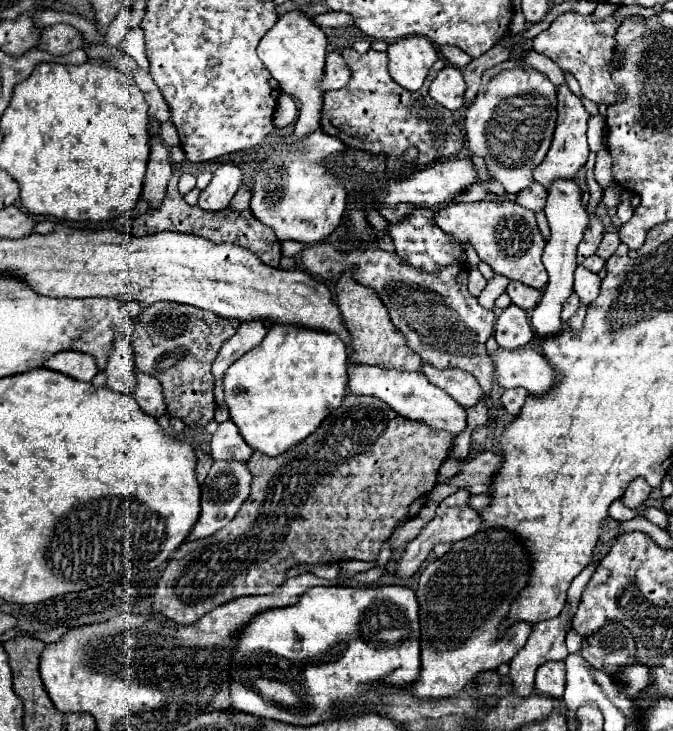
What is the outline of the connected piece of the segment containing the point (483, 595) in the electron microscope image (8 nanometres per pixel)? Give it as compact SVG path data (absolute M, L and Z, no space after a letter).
M488 528L478 530L474 536L454 542L450 552L442 558L428 564L428 568L420 574L420 586L416 590L420 604L420 628L422 628L422 672L414 682L412 692L424 698L446 698L456 696L470 680L474 680L480 672L494 670L502 662L510 662L514 654L526 644L532 624L530 622L514 622L500 634L500 624L504 624L506 614L512 604L518 600L520 592L530 582L532 556L524 546L524 540L514 532L504 528Z

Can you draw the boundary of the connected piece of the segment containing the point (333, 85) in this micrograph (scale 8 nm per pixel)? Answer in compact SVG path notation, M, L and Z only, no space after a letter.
M330 52L326 56L326 66L324 66L324 76L320 80L320 88L326 90L340 90L346 86L350 80L350 70L344 62L344 58L338 52Z

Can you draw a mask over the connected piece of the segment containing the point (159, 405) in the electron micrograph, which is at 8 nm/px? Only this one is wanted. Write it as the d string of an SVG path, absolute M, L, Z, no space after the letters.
M136 370L136 378L138 378L138 388L134 392L134 398L138 400L140 408L154 418L166 416L168 412L166 412L166 402L164 402L160 382L148 374L138 372L138 370Z

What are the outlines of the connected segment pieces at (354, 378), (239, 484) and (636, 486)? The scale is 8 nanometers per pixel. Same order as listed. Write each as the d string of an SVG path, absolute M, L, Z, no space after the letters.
M350 364L350 392L356 396L374 396L394 408L398 414L426 422L434 428L444 428L448 432L462 432L466 428L466 410L456 404L448 394L428 382L420 372L400 372L384 366Z
M214 462L206 482L202 484L202 500L200 500L200 518L196 520L194 528L188 534L188 540L202 540L224 528L232 516L236 516L240 504L248 498L248 486L250 486L250 472L246 464L230 464L230 462Z
M634 478L634 480L628 484L628 488L626 488L624 496L622 496L622 502L624 502L626 506L630 506L630 508L638 508L638 506L642 506L642 502L648 498L648 494L650 494L648 482L646 482L644 478Z

